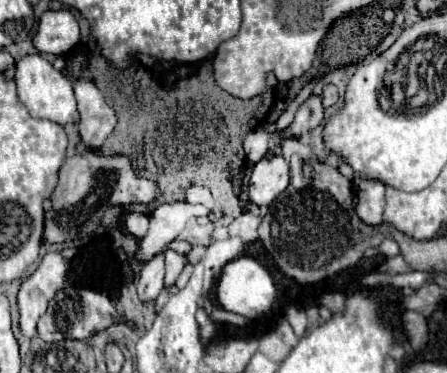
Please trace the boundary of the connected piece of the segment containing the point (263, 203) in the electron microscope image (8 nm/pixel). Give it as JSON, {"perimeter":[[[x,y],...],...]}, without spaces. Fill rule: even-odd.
{"perimeter":[[[278,147],[276,153],[272,153],[270,157],[264,155],[264,157],[254,165],[252,175],[250,175],[250,181],[248,181],[248,197],[250,197],[250,201],[254,201],[254,203],[260,205],[260,207],[268,207],[286,187],[288,187],[288,165],[286,165],[286,161],[282,159],[280,147]]]}

